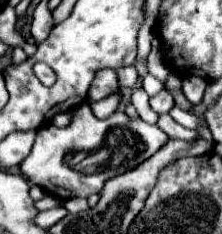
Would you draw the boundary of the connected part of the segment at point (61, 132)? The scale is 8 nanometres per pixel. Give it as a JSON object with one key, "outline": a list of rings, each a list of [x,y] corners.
{"outline":[[[84,101],[84,105],[78,105],[72,111],[72,123],[66,129],[48,125],[36,133],[34,147],[22,161],[20,171],[30,183],[58,195],[62,201],[88,197],[92,193],[100,193],[108,179],[134,169],[154,155],[166,141],[168,135],[158,129],[158,125],[148,125],[142,119],[130,119],[122,111],[112,113],[108,119],[98,119]]]}

